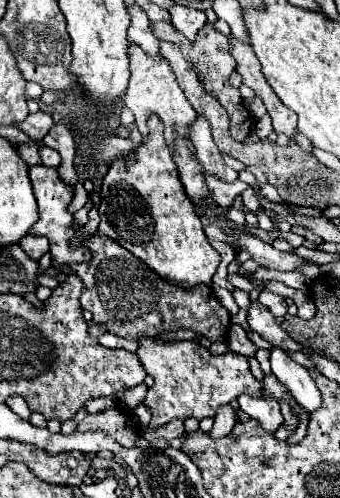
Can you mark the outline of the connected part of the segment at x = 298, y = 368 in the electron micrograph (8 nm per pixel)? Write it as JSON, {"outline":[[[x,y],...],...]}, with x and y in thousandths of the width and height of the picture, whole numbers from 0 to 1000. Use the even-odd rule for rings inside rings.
{"outline":[[[800,701],[794,725],[800,749],[859,789],[882,817],[894,817],[906,829],[924,829],[947,817],[947,789],[900,737],[865,729],[829,701]]]}

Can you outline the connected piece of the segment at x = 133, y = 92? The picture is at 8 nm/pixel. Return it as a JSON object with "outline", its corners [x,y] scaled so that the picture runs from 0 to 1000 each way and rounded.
{"outline":[[[382,90],[376,110],[382,110],[382,167],[365,187],[365,211],[394,227],[400,259],[429,275],[435,271],[435,255],[429,255],[435,235],[465,231],[482,247],[482,275],[488,275],[488,287],[500,291],[500,299],[512,299],[512,263],[518,263],[518,271],[541,275],[553,295],[565,299],[559,251],[571,247],[582,227],[553,211],[553,199],[541,195],[500,131],[488,122],[447,122],[406,90]]]}

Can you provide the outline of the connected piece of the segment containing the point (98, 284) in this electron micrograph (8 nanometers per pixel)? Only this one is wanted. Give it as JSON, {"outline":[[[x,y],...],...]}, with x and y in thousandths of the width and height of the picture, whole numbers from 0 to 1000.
{"outline":[[[276,472],[247,488],[271,504],[271,524],[247,532],[206,532],[247,568],[235,596],[241,620],[276,633],[276,649],[312,657],[318,669],[371,681],[459,677],[524,661],[559,661],[618,685],[671,689],[676,629],[653,616],[612,572],[582,572],[559,584],[476,564],[406,516],[353,496],[312,472]]]}

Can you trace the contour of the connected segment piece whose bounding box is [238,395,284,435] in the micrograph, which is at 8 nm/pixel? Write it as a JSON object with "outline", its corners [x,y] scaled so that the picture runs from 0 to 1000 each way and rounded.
{"outline":[[[712,793],[700,797],[700,813],[706,821],[747,845],[759,845],[771,853],[771,861],[782,861],[782,869],[812,869],[812,861],[835,849],[829,829],[824,829],[824,809],[806,801],[782,801],[782,797],[729,797]]]}

